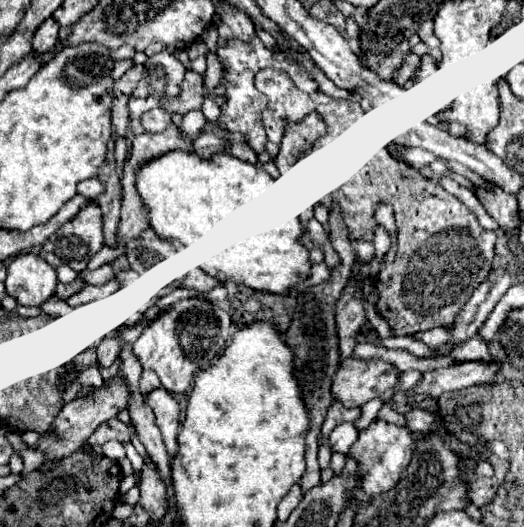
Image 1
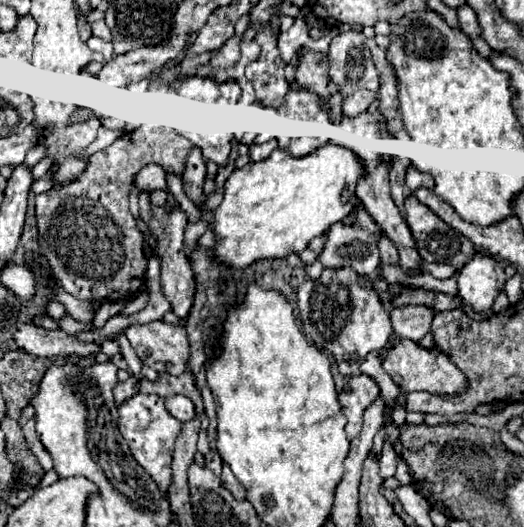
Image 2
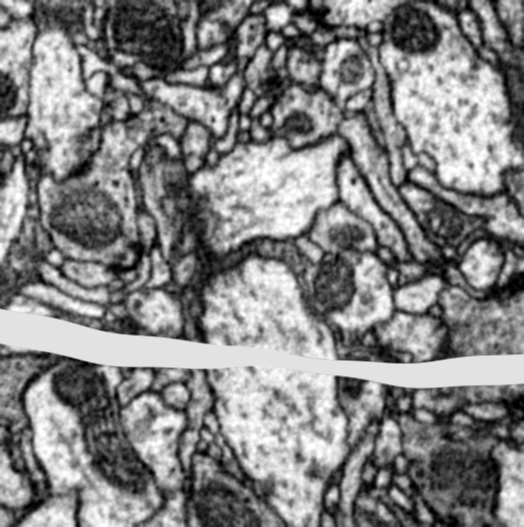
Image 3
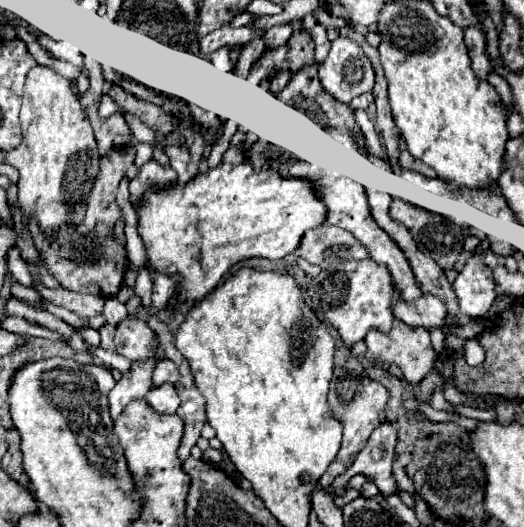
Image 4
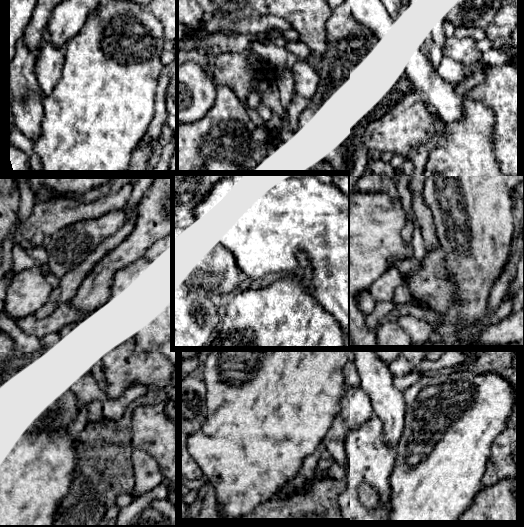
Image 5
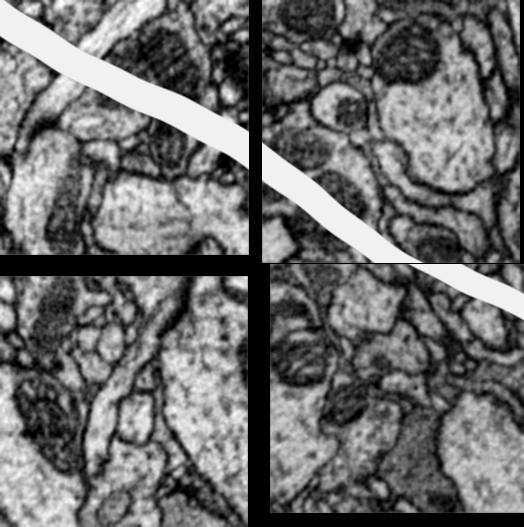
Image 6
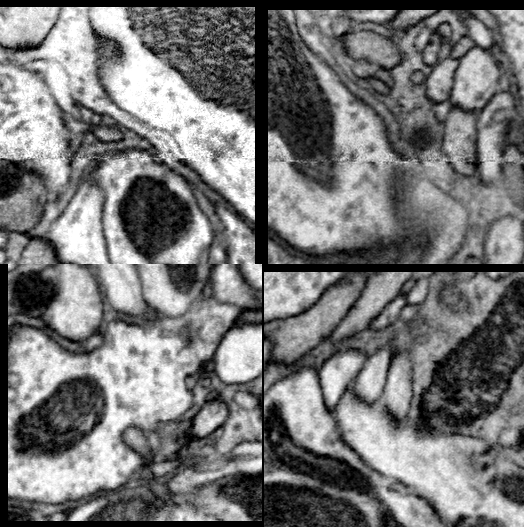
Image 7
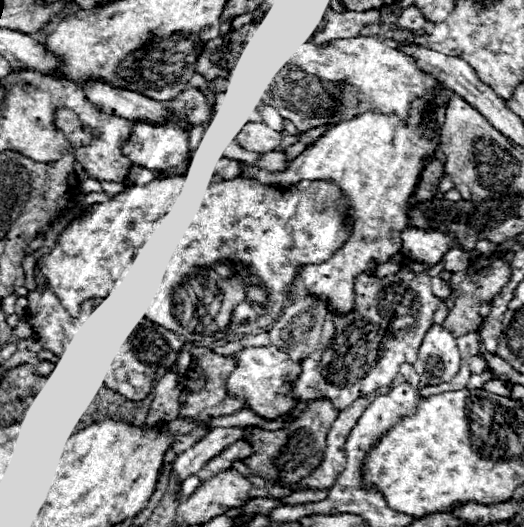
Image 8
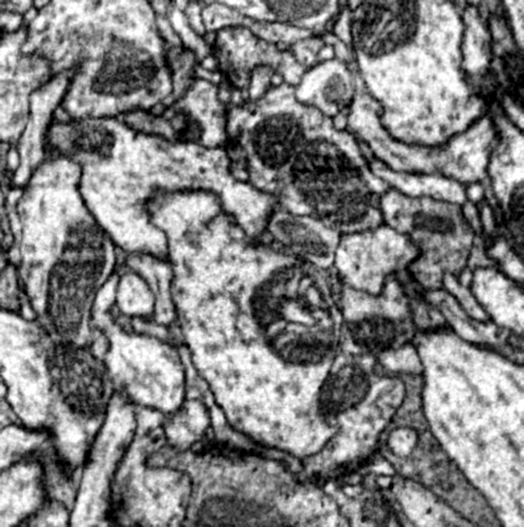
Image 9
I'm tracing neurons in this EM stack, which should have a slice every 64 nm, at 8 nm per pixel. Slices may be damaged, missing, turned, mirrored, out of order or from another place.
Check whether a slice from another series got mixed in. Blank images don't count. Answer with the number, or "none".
7

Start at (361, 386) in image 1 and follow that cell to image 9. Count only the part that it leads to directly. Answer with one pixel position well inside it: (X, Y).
(135, 298)

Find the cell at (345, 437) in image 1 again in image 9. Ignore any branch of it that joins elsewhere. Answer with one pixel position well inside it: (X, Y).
(147, 371)

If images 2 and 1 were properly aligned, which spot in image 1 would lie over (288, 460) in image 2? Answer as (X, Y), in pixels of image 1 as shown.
(235, 478)

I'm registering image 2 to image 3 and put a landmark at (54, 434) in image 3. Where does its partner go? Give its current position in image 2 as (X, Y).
(54, 425)

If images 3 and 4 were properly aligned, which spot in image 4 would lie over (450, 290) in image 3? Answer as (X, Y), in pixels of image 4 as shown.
(444, 312)

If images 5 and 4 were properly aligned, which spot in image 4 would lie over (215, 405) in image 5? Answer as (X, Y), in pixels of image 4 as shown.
(318, 390)

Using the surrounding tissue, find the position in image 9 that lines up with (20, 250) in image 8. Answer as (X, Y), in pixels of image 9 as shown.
(285, 490)

